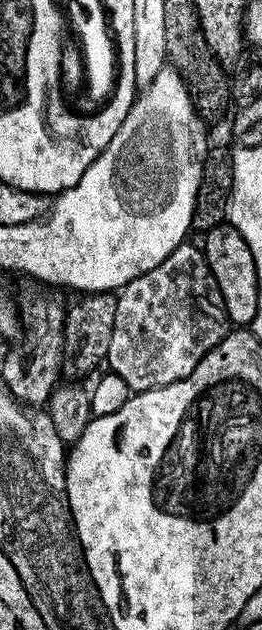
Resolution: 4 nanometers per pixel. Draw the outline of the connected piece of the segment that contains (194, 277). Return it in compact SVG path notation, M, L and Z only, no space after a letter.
M190 244L178 245L164 263L117 290L116 324L105 364L109 372L128 383L131 394L168 387L168 383L192 375L196 363L219 345L231 328L203 246Z

